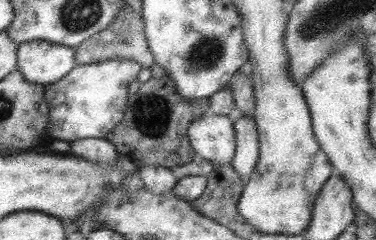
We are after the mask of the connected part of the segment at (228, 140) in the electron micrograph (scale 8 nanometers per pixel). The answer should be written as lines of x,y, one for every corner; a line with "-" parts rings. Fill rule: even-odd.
205,113
189,123
186,136
193,153
213,164
229,162
235,149
232,116

